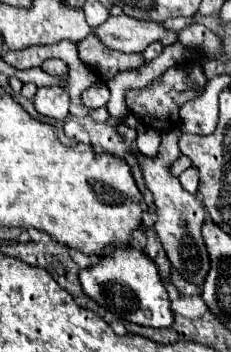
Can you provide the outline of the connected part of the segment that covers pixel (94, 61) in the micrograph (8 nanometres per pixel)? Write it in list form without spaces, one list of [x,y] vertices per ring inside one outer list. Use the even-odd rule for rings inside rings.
[[[84,38],[78,42],[78,56],[102,80],[114,78],[122,70],[136,70],[142,66],[142,54],[122,54],[110,50],[98,38]]]

